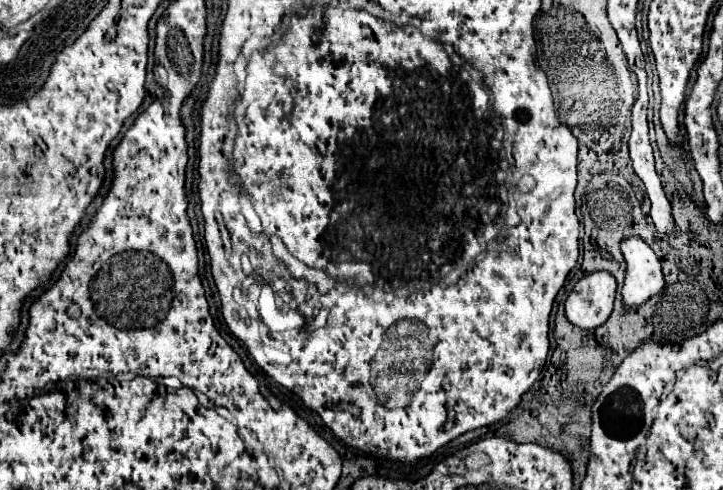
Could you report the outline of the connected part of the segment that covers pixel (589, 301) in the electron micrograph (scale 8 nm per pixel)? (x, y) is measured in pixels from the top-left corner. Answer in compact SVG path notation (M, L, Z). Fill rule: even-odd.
M607 271L585 275L565 301L567 319L579 329L597 329L613 311L615 289L615 277Z

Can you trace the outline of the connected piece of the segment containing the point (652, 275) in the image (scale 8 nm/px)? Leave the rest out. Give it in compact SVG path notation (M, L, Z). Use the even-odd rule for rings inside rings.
M639 235L621 239L621 253L627 263L625 283L621 289L625 307L641 305L651 295L659 293L665 285L661 273L661 261Z

